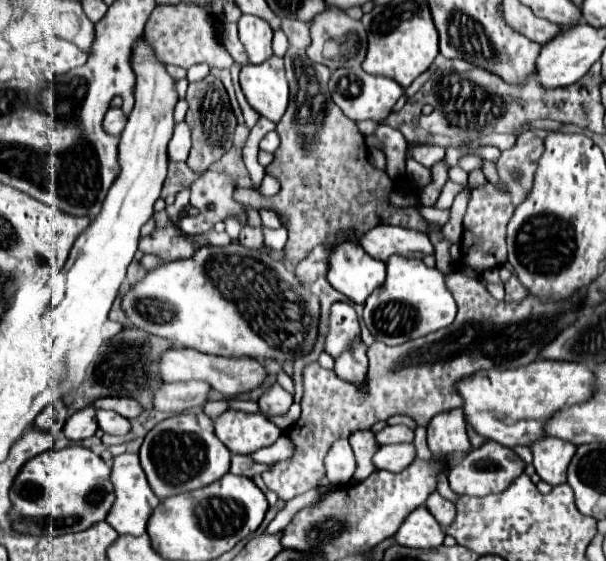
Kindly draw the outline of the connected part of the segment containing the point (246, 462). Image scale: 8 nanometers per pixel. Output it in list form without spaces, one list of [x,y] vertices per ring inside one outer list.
[[[233,455],[229,471],[235,473],[235,475],[243,475],[243,477],[253,479],[255,475],[261,475],[263,471],[267,471],[267,465],[253,461],[251,455]]]

